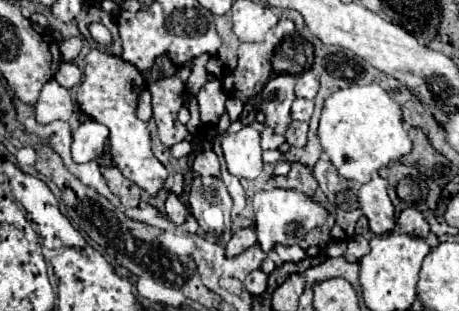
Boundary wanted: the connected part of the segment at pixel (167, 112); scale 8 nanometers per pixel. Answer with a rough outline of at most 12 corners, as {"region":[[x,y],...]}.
{"region":[[178,76],[160,78],[152,92],[158,136],[166,146],[188,134],[178,120],[186,86]]}

